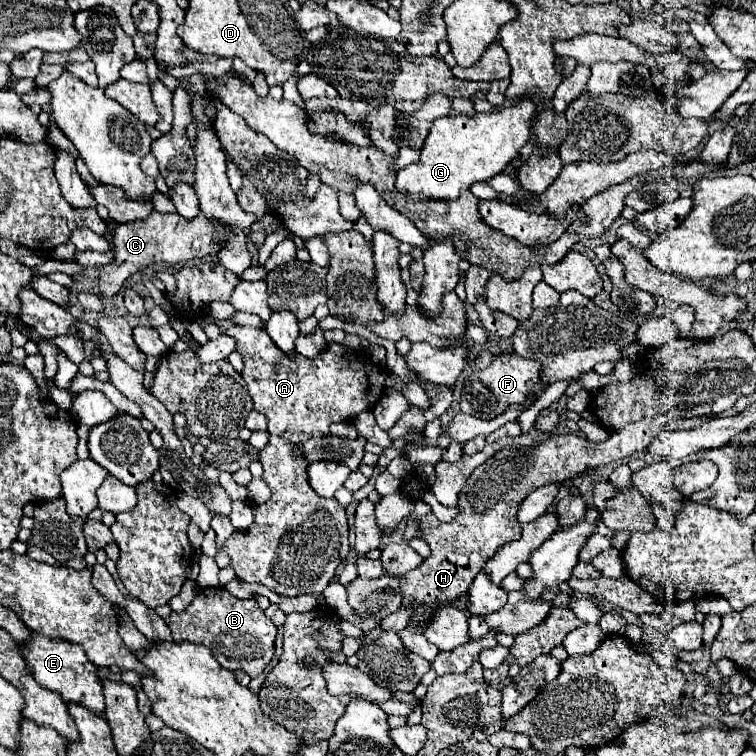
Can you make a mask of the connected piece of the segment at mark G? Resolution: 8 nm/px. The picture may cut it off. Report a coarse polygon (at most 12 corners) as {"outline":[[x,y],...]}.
{"outline":[[535,103],[437,119],[397,171],[411,201],[457,199],[529,141]]}

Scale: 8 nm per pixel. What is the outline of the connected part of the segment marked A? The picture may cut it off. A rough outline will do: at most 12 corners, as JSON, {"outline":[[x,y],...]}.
{"outline":[[221,329],[253,409],[291,443],[377,405],[387,371],[339,343],[285,355],[263,329]]}

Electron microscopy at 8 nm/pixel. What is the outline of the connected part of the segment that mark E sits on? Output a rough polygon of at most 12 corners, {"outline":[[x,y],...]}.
{"outline":[[33,633],[33,677],[103,715],[101,679],[81,645]]}

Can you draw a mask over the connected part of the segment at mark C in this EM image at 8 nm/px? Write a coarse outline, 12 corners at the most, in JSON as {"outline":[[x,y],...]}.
{"outline":[[153,211],[119,225],[113,259],[99,269],[101,297],[115,297],[153,263],[217,253],[215,227],[199,213]]}

